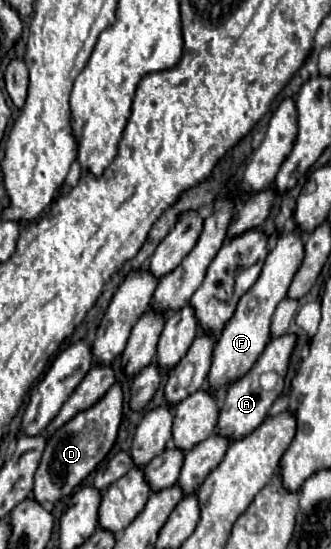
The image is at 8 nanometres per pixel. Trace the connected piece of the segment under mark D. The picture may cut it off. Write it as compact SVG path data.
M114 385L94 407L78 413L64 427L60 427L46 443L44 457L34 475L34 499L38 503L56 503L68 497L76 485L80 485L96 465L108 455L116 441L118 425L122 419L122 389Z

